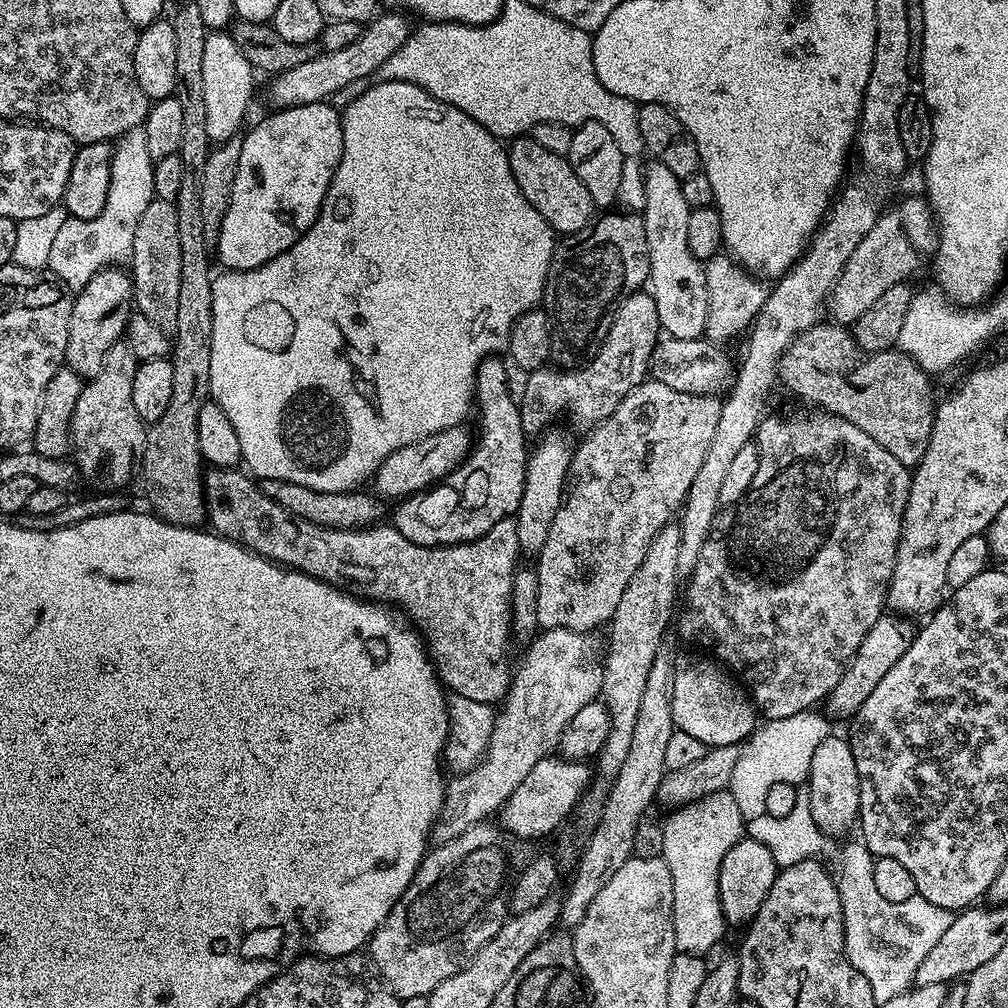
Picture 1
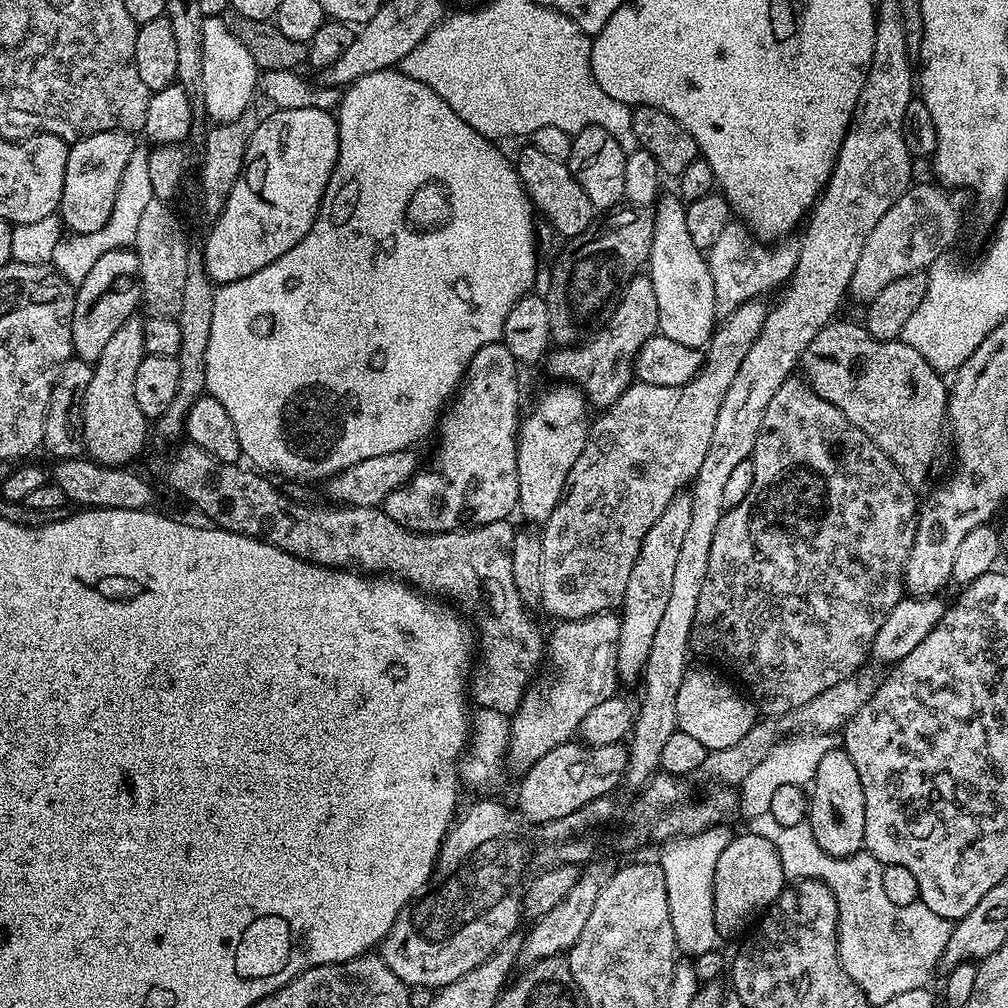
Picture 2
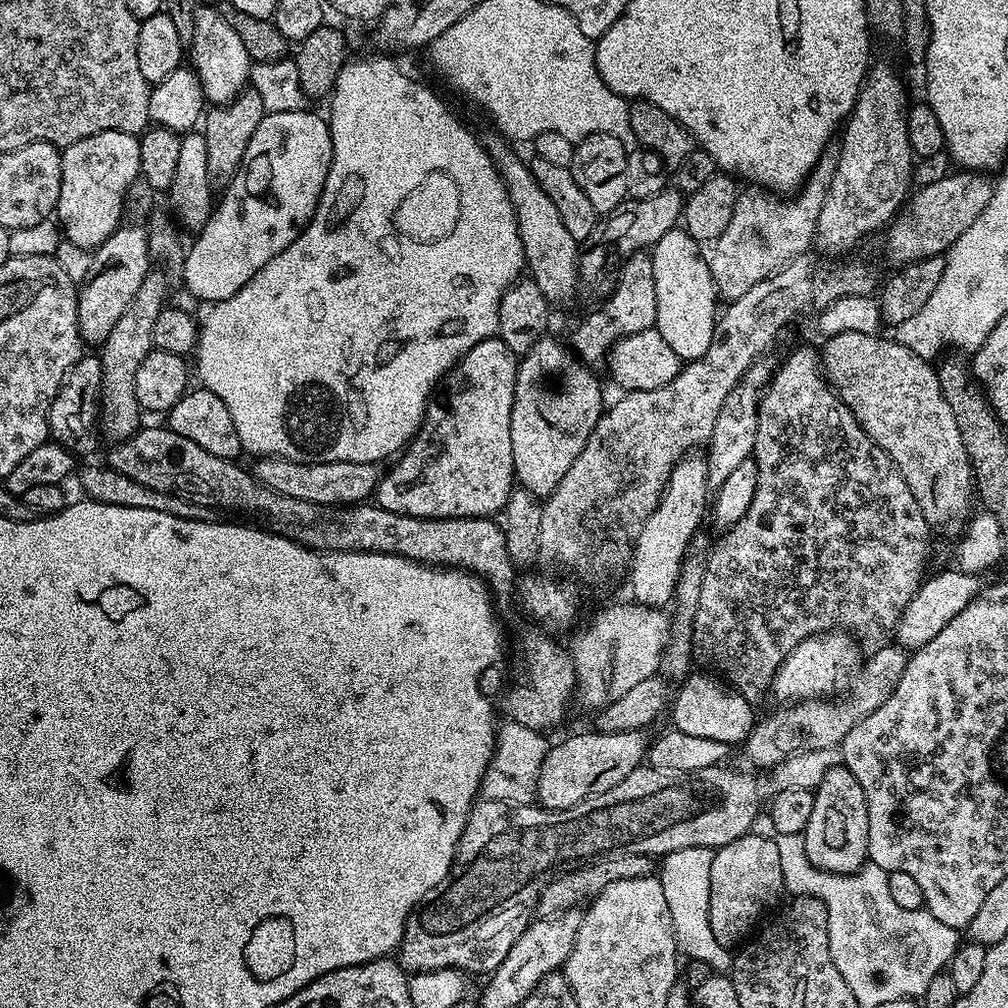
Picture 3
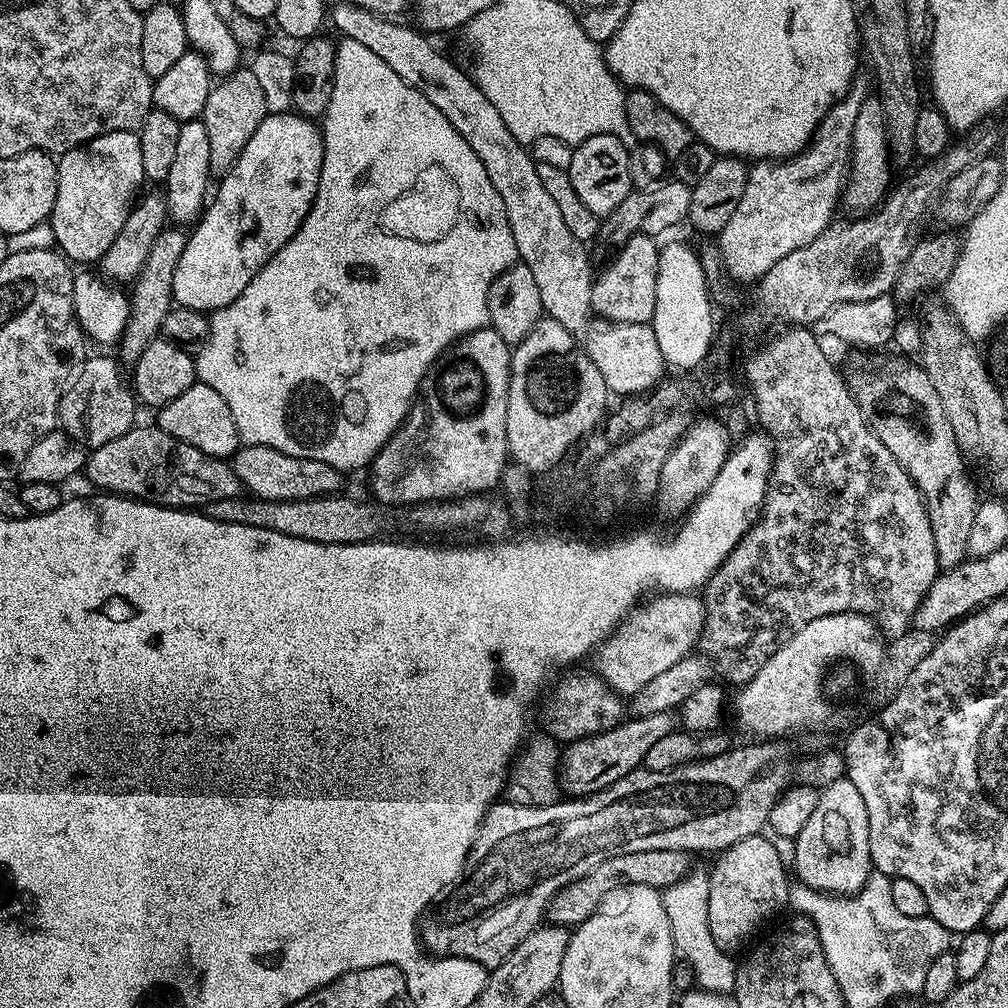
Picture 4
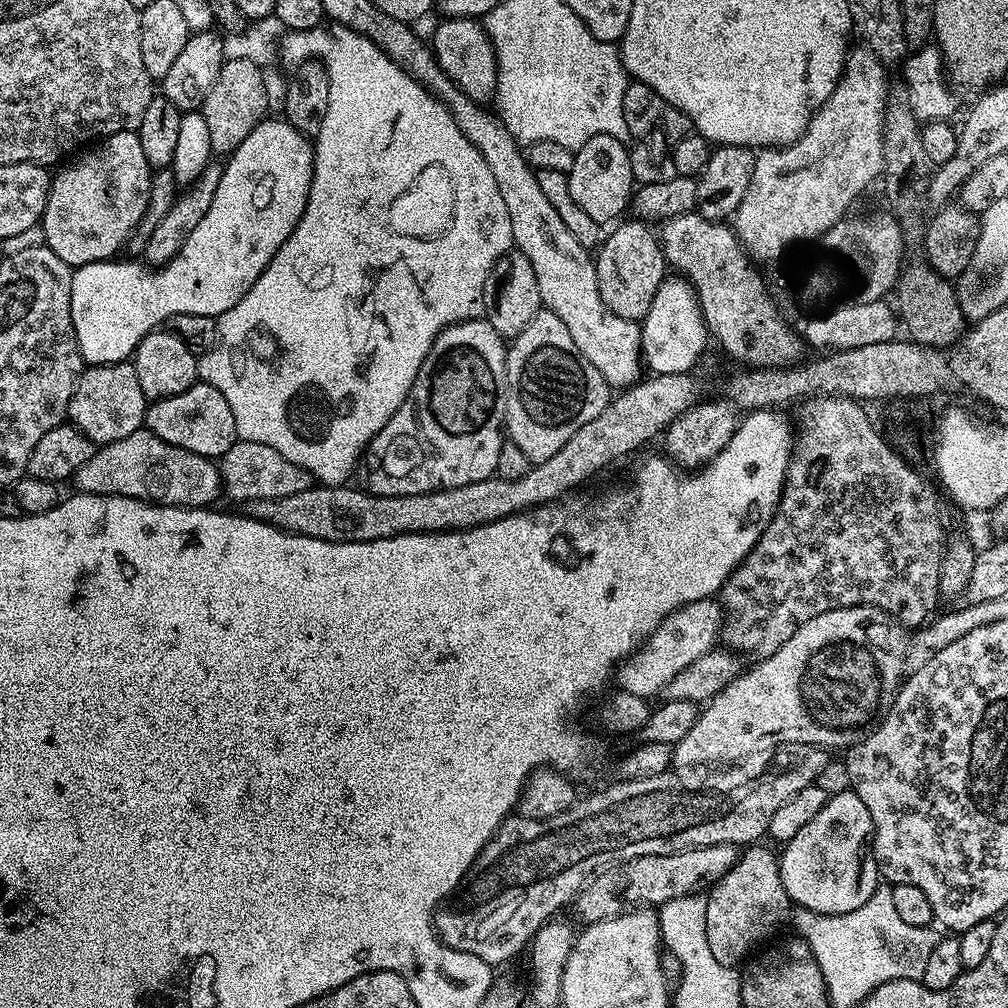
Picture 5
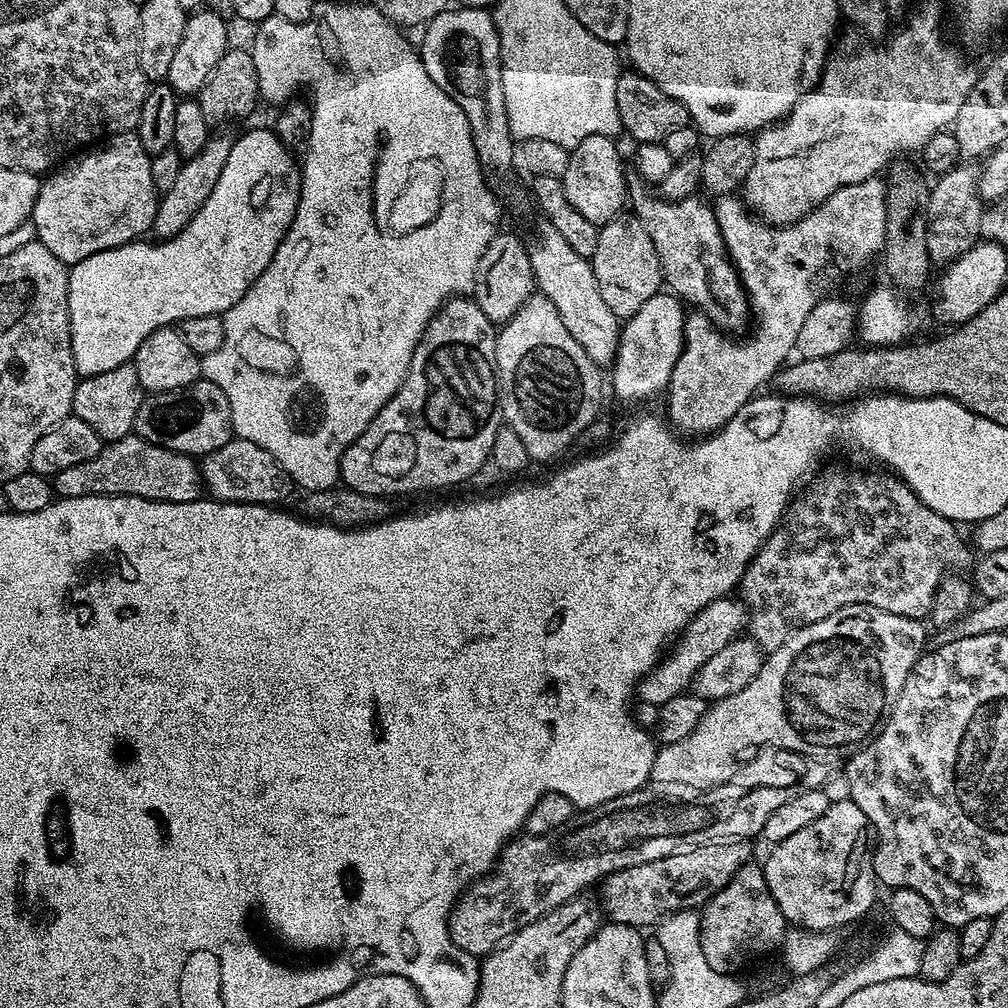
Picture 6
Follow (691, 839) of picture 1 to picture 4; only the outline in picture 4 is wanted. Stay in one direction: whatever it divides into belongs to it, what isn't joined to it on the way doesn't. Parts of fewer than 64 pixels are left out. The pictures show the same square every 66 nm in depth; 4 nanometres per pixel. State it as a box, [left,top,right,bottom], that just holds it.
[663,871,737,993]

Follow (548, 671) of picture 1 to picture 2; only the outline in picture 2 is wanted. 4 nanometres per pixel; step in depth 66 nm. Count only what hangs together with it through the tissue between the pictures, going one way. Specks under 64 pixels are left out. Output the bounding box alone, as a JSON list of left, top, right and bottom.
[507,611,621,770]

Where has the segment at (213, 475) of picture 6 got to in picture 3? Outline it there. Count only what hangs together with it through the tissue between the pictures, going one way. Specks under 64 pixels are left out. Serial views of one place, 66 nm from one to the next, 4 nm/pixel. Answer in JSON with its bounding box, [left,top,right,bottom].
[250,456,382,506]

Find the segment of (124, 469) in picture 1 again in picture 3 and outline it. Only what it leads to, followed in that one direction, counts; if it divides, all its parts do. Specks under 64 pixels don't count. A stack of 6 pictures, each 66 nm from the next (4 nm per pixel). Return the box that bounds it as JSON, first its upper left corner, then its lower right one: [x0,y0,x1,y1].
[98,270,168,442]

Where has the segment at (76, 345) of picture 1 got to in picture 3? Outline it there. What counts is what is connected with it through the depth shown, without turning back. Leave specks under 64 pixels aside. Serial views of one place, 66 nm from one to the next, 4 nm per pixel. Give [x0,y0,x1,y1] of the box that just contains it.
[76,222,150,345]

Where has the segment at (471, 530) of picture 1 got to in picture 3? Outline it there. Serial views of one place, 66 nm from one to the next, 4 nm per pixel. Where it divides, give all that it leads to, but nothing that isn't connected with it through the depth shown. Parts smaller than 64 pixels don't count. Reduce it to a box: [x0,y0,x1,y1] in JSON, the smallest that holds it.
[374,338,518,520]

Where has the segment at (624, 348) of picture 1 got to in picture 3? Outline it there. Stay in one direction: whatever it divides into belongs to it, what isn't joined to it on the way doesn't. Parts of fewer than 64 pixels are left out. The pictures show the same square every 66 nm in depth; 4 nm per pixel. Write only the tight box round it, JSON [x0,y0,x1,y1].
[571,251,658,366]

